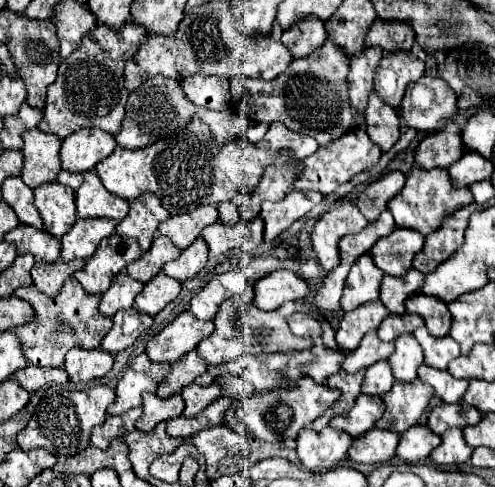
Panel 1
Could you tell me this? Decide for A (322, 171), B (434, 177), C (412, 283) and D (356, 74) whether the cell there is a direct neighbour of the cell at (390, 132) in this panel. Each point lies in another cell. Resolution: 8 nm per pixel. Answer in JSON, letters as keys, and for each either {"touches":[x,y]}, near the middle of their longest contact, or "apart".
{"A":{"touches":[371,139]},"B":"apart","C":"apart","D":{"touches":[368,103]}}

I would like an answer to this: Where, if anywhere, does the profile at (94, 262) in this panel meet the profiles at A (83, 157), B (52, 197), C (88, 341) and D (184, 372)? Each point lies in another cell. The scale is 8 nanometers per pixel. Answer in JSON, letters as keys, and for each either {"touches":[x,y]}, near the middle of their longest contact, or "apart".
{"A":"apart","B":"apart","C":{"touches":[84,288]},"D":"apart"}

